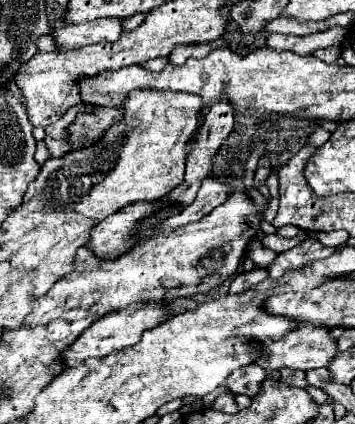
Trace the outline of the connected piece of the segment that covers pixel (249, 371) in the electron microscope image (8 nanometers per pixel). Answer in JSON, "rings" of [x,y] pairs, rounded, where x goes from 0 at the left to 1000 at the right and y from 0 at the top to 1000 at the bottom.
{"rings":[[[710,856],[699,866],[659,875],[642,889],[642,913],[654,917],[654,927],[687,927],[687,932],[710,936],[710,932],[721,932],[721,922],[732,922],[744,894],[749,894],[749,875]]]}

